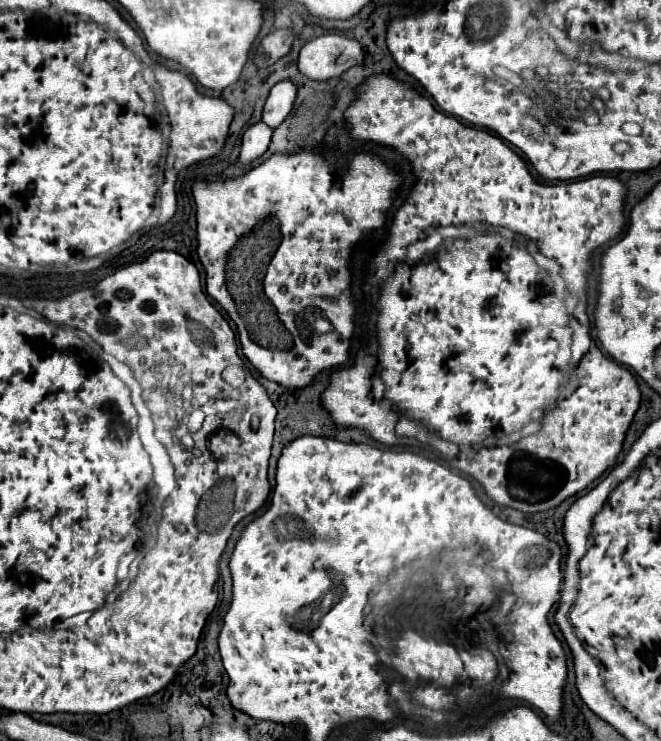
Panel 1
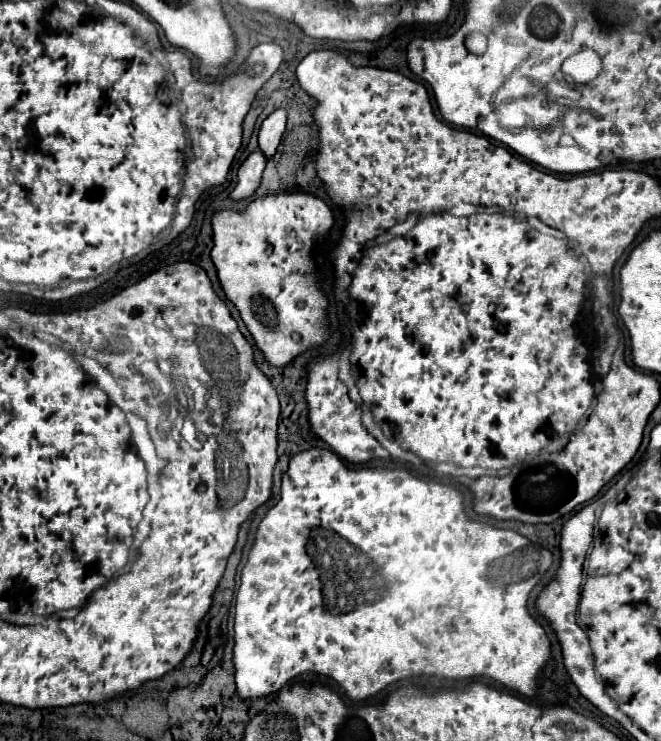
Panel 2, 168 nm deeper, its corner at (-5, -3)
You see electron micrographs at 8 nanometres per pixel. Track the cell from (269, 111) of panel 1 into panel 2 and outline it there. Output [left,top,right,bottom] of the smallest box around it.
[258,109,286,159]

